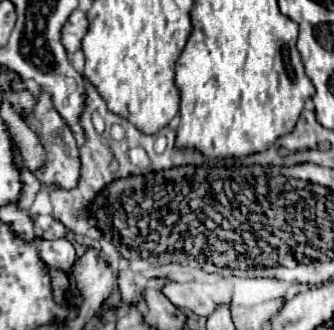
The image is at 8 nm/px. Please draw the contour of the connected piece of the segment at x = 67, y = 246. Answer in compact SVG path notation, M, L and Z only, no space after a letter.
M54 239L38 241L38 257L54 269L70 269L74 265L76 253L68 239Z

